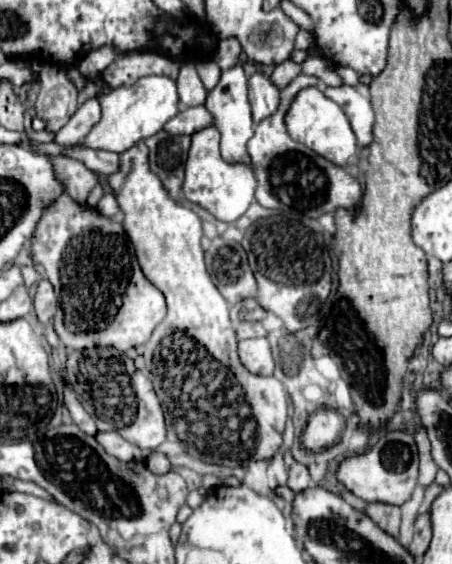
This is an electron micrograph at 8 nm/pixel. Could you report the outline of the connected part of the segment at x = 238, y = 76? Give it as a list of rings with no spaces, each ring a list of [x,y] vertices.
[[[240,65],[222,71],[222,77],[218,81],[218,85],[208,93],[206,99],[206,109],[214,115],[216,121],[216,129],[222,135],[220,141],[220,151],[224,161],[228,163],[244,163],[250,165],[250,157],[246,151],[246,143],[254,133],[254,123],[252,123],[252,113],[250,113],[250,103],[248,103],[248,89],[246,89],[246,75],[242,71]]]

